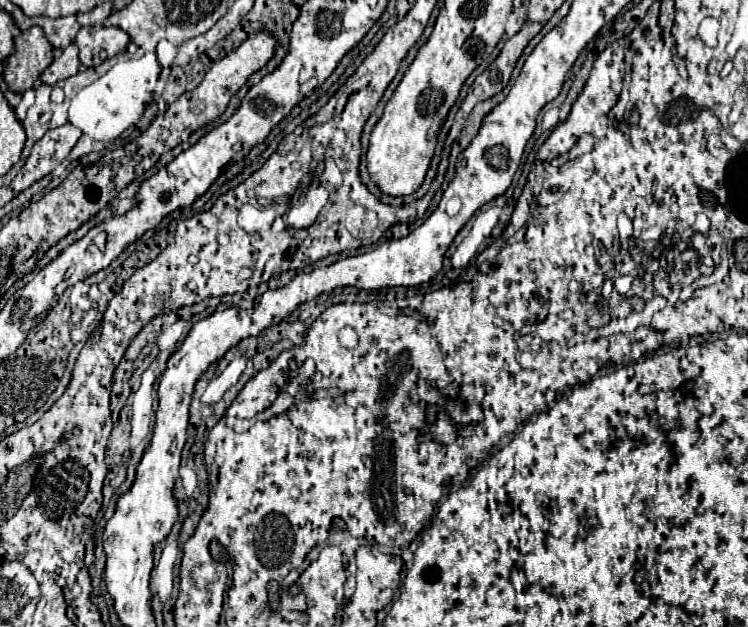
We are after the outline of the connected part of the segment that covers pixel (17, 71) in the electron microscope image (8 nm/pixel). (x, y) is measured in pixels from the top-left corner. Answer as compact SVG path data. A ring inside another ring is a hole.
M31 27L15 37L15 51L7 57L3 79L13 93L25 93L53 61L53 47L41 27Z

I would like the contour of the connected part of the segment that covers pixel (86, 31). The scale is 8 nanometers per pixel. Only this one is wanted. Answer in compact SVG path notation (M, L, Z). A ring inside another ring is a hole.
M83 27L75 37L79 59L85 67L101 65L105 59L125 51L127 43L129 35L119 27Z

